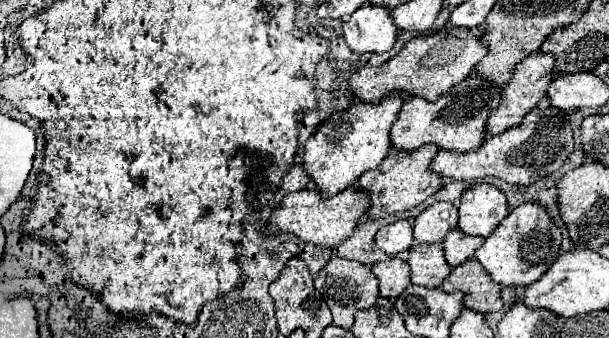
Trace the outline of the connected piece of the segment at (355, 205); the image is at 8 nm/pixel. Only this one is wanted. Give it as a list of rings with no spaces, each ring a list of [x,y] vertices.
[[[304,188],[300,192],[288,194],[272,212],[270,222],[266,226],[266,232],[290,232],[300,236],[308,244],[316,246],[336,246],[344,238],[352,234],[352,230],[358,226],[360,218],[368,212],[368,192],[360,192],[360,188],[346,188],[340,194],[332,198],[322,198],[318,188]]]

